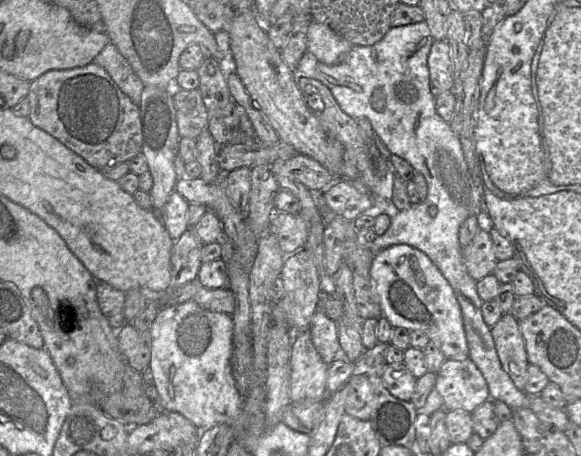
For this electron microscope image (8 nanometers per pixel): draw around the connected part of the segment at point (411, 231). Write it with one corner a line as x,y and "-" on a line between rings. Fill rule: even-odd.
425,21
391,27
384,37
374,45
353,46
345,59
336,65
326,65
317,60
313,54
306,52
294,71
295,79
297,75
302,75
325,85
331,91
339,107
347,115
356,120
362,117
367,118
390,153
408,161
416,172
425,177
428,186
425,201
417,205
412,204
409,209
399,211
392,218
388,230
372,242
371,250
379,252
393,245
407,244
424,252
438,267
455,293
462,312
469,347
469,358
482,373
488,386
490,399
492,401
502,401
511,409
530,408
530,395
517,389
502,367
491,334
491,327
483,319
483,301
478,295
477,281
469,275
461,254
459,229
468,217
482,215
484,211
484,190
474,180
470,172
459,136
453,132
450,124
444,121
436,111
435,96
430,89
430,74
427,64
433,42
434,38
431,36
430,29
-
430,205
438,207
438,214
434,218
428,213

